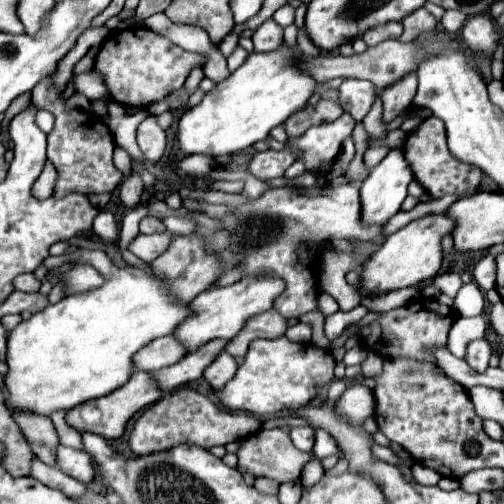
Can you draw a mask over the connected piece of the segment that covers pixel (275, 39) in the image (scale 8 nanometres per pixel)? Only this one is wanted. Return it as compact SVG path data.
M270 18L262 26L254 30L252 42L254 42L254 52L270 52L276 50L282 44L282 28Z

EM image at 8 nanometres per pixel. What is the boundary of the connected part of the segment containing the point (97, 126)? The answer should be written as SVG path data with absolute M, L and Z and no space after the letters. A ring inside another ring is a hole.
M46 76L34 90L32 90L32 104L38 108L44 108L56 116L56 126L48 134L48 160L58 170L58 182L54 196L64 196L68 192L84 192L84 194L100 194L100 192L112 192L124 176L116 170L112 162L114 152L114 138L108 130L108 126L96 116L86 114L82 110L68 110L64 106L64 98L60 90L56 90L50 82L52 76Z

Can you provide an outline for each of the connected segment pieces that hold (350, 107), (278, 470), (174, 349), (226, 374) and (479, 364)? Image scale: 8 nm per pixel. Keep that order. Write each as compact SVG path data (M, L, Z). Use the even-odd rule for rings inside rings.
M344 80L338 88L338 100L344 112L348 112L356 122L360 122L374 104L376 88L368 84L368 80Z
M270 428L270 430L258 430L250 438L244 438L238 452L238 468L246 470L253 477L266 477L279 484L296 482L303 470L304 465L313 457L312 453L302 452L294 448L289 433L282 428Z
M166 336L160 340L154 340L150 346L144 346L136 354L136 370L156 372L160 368L176 364L186 354L184 344L180 344L174 336Z
M222 352L204 372L204 378L210 382L210 386L214 390L224 388L224 384L236 374L236 360L232 356L228 356L226 352Z
M474 340L468 344L466 348L466 362L472 370L476 372L484 372L488 368L488 360L490 360L490 354L492 354L492 348L488 344L488 340Z

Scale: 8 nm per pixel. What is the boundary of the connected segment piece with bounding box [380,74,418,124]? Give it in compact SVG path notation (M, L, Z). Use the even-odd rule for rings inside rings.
M404 76L396 88L388 88L388 92L380 92L382 102L384 102L384 112L382 112L382 122L388 124L392 122L398 114L406 112L412 106L412 98L416 94L418 80L416 76Z

